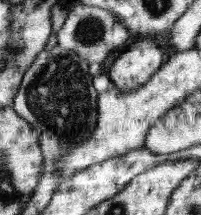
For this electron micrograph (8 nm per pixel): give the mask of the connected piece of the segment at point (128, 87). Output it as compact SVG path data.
M153 39L141 40L124 48L124 52L114 61L109 69L112 84L120 91L127 92L141 87L162 66L163 50L155 44Z

